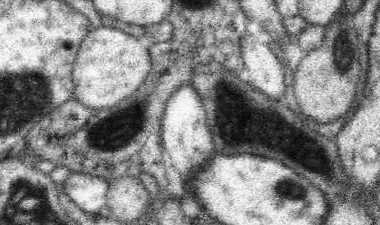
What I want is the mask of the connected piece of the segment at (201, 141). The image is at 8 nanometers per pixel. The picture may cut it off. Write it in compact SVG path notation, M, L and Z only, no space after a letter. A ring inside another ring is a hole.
M180 85L174 93L170 93L170 99L166 101L162 113L161 139L165 151L170 154L172 163L184 182L189 179L194 169L198 169L202 163L206 163L210 155L214 155L216 149L207 126L207 113L194 86Z

